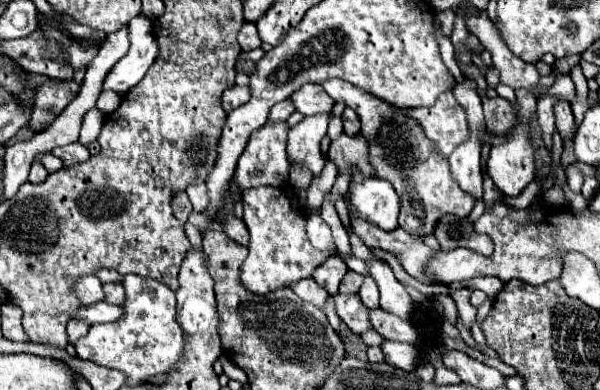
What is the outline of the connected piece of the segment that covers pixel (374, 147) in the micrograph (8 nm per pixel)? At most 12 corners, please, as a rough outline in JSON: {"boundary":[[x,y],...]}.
{"boundary":[[402,108],[368,140],[400,226],[426,236],[476,200]]}

